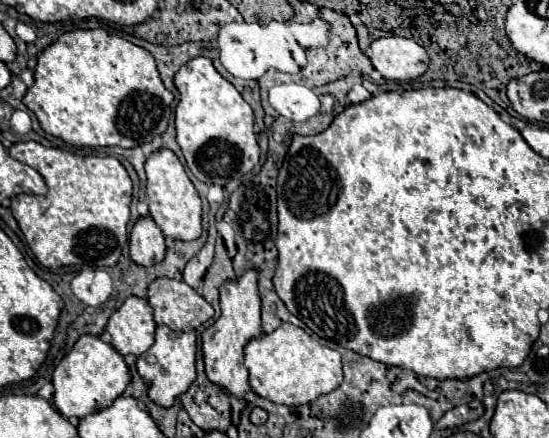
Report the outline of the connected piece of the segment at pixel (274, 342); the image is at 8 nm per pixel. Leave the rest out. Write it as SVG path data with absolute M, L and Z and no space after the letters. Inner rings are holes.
M283 323L279 329L251 339L245 345L245 367L249 369L249 387L257 395L283 405L309 403L333 391L343 381L341 355L291 323Z

